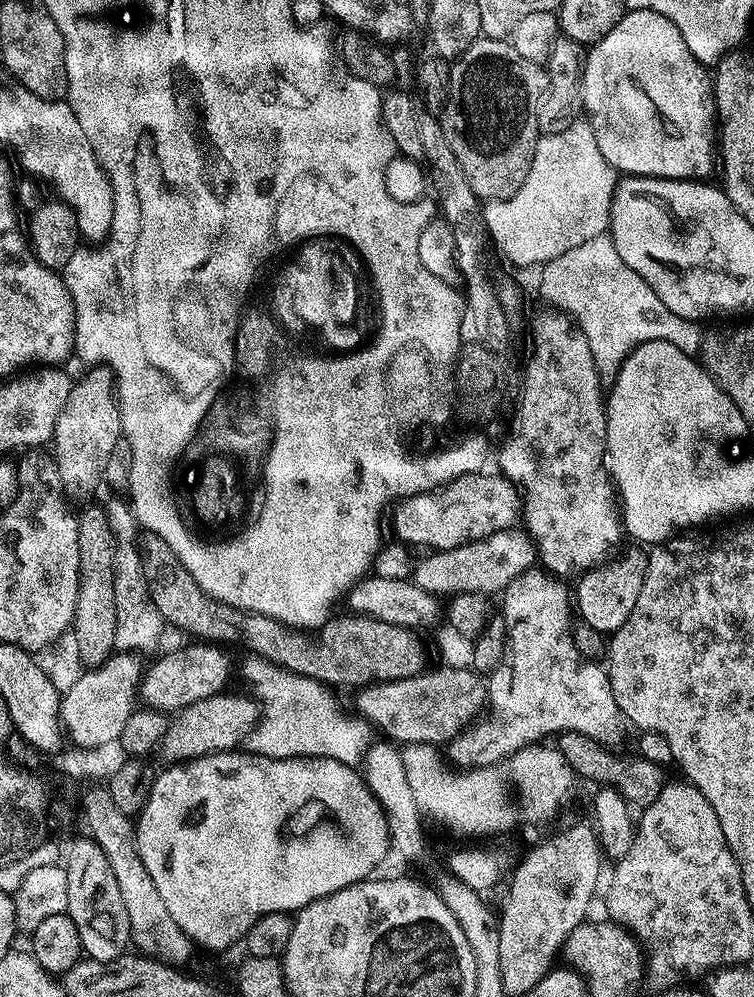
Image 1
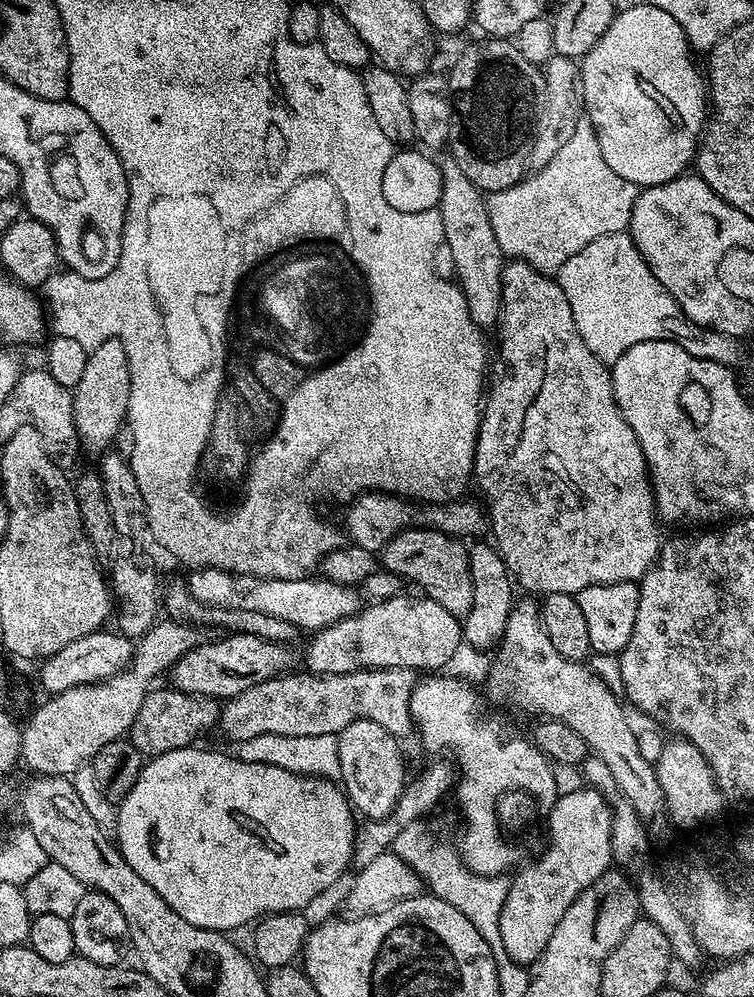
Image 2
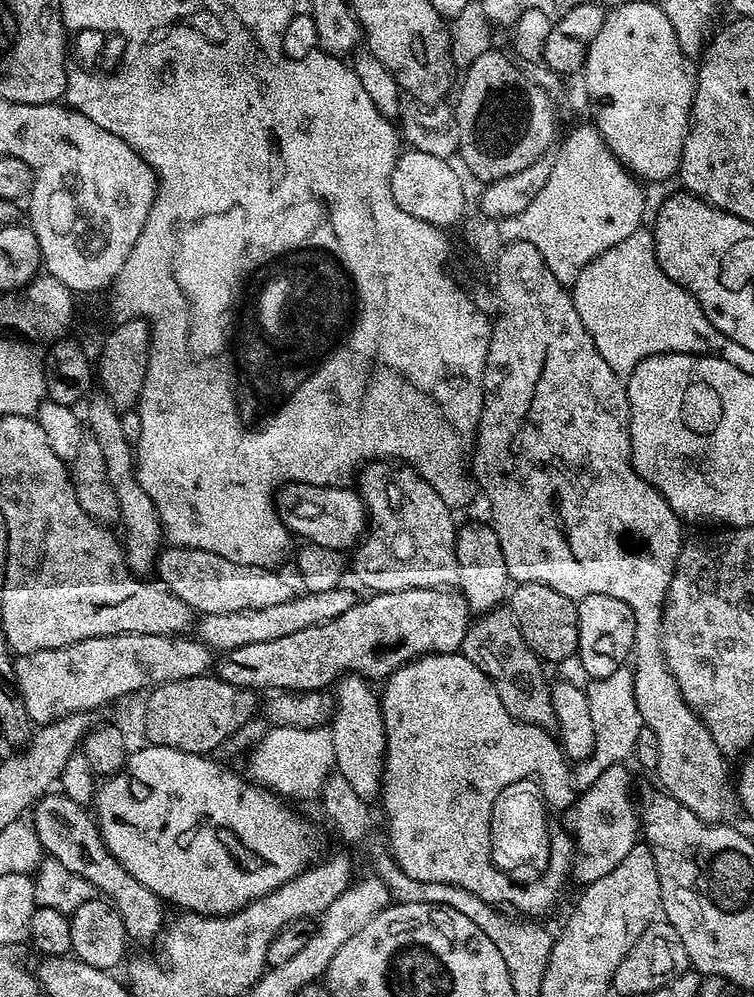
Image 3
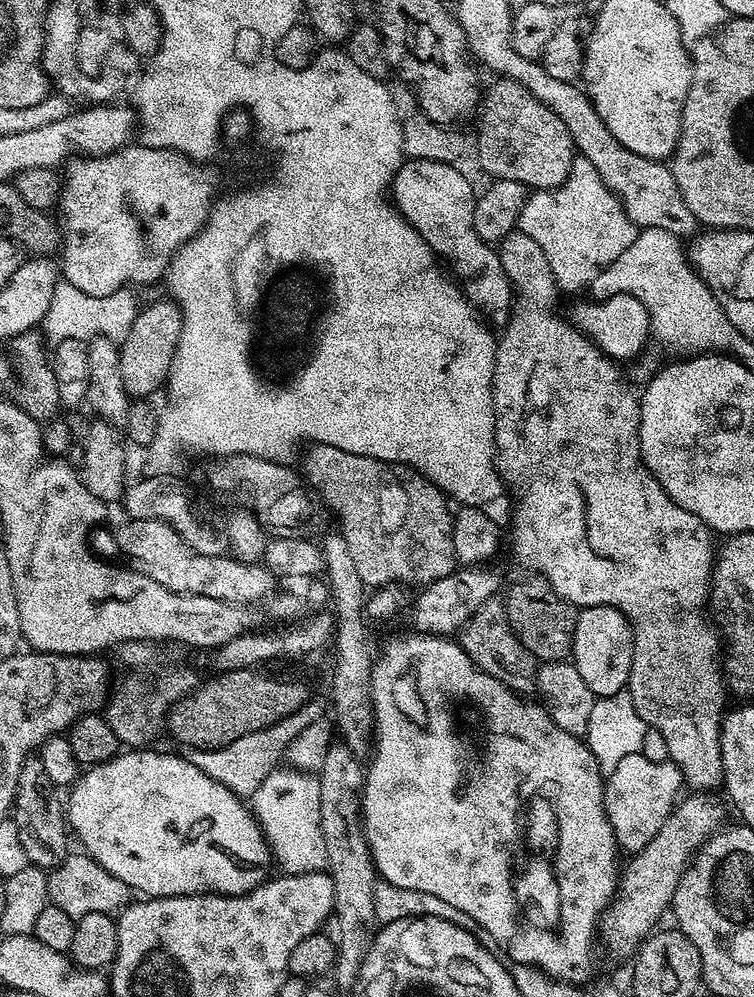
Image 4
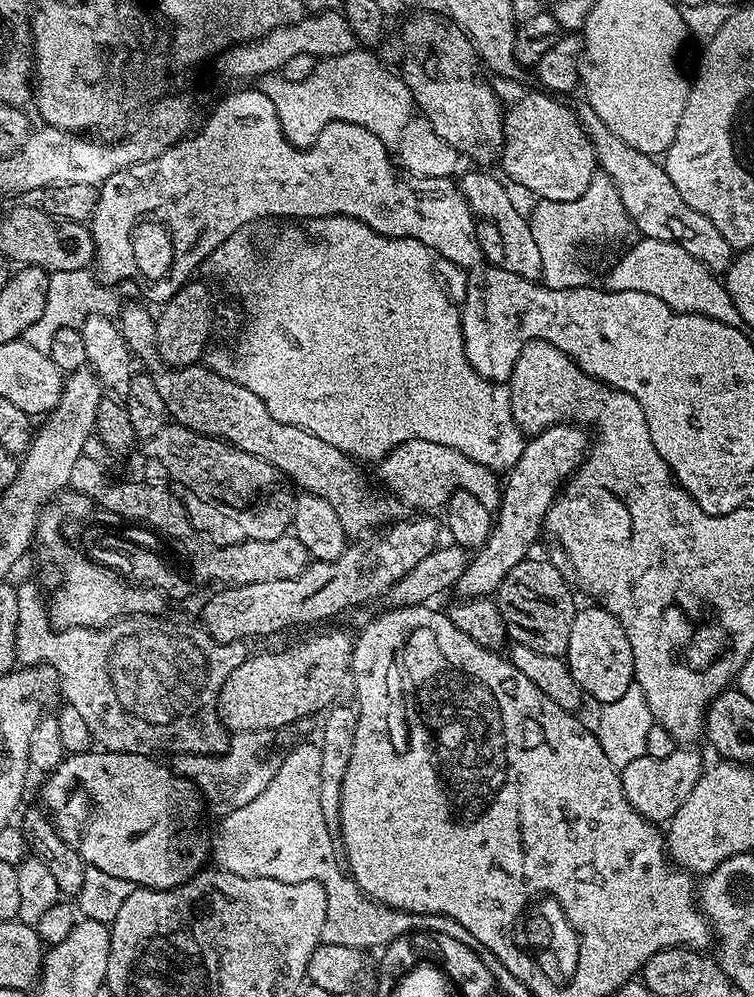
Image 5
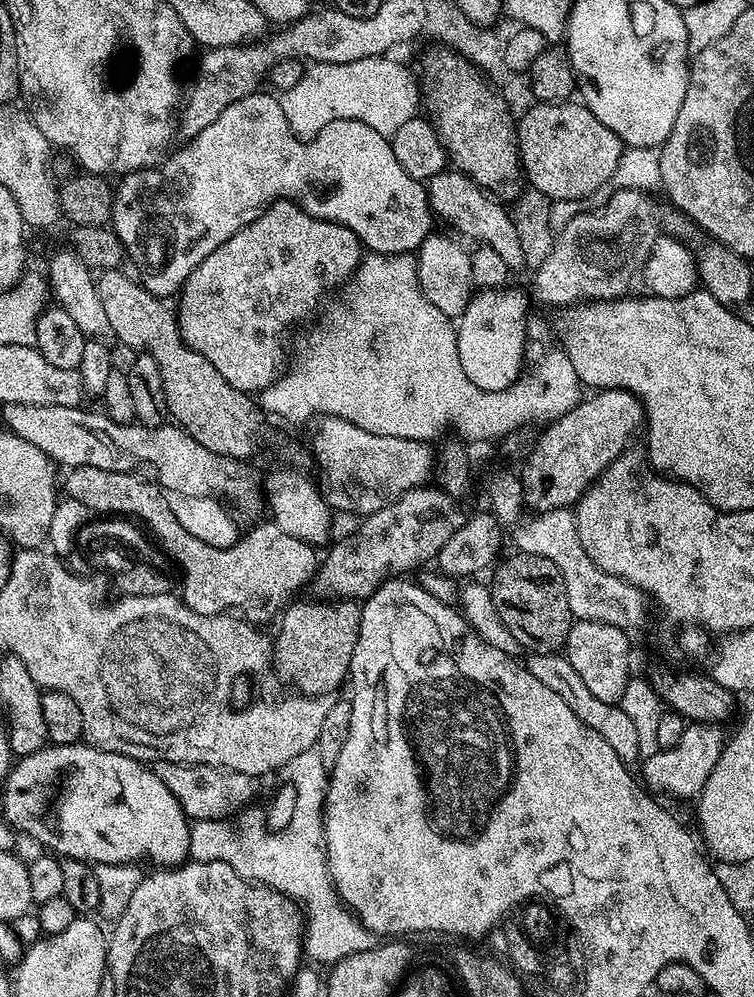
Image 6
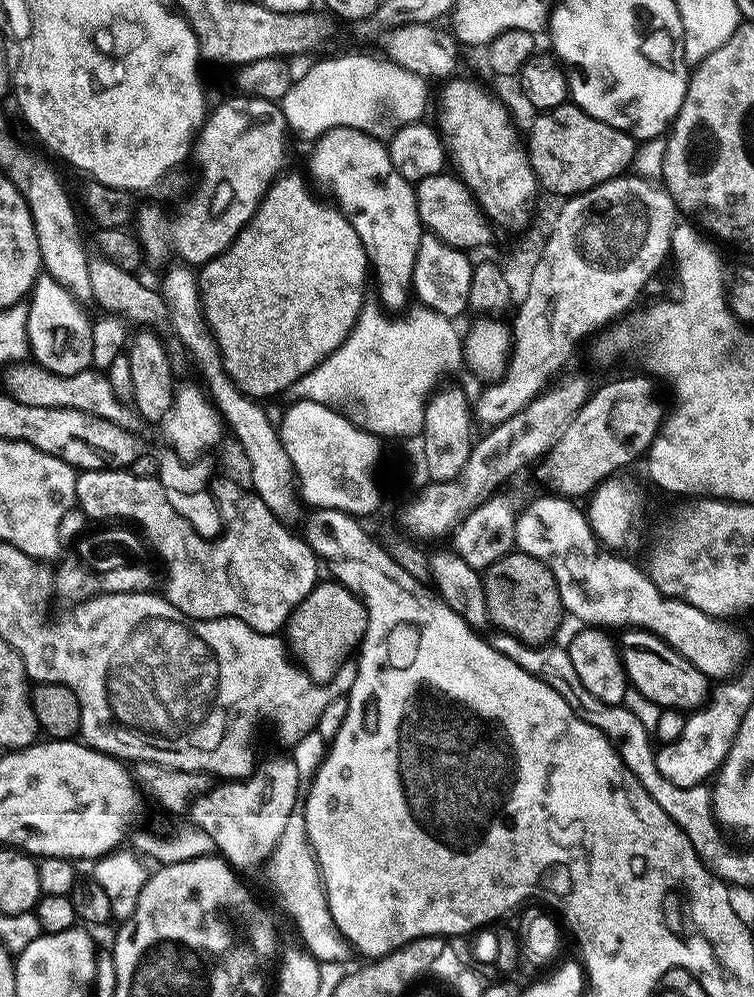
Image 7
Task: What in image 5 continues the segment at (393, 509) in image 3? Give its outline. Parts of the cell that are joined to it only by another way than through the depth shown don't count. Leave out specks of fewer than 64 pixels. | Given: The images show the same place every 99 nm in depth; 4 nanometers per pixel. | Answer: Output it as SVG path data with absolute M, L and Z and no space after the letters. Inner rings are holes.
M195 363L186 368L164 366L161 369L154 379L159 397L175 423L223 440L246 454L254 454L254 458L270 462L270 466L287 476L297 489L309 496L326 498L330 506L334 506L334 514L338 514L338 522L342 522L342 530L350 538L363 537L385 523L388 508L383 498L376 496L375 490L368 485L360 469L363 467L338 450L338 446L330 446L330 442L318 438L318 434L310 434L310 430L278 422L254 390L246 390L246 386L218 375L207 366Z

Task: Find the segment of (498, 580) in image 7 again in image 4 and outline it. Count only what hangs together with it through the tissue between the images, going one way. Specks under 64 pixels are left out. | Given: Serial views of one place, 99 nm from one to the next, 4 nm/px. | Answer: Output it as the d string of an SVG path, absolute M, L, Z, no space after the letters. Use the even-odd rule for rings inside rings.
M535 574L525 575L525 580L512 584L508 596L503 597L504 609L508 615L514 634L536 656L537 661L568 660L572 655L572 639L576 629L577 613L573 605L562 599L544 577Z

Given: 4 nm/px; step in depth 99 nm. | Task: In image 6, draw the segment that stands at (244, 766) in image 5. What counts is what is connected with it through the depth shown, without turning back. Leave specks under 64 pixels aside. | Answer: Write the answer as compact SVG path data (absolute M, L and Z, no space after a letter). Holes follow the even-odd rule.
M157 760L154 771L162 782L166 782L166 790L178 798L185 816L193 820L221 820L227 812L235 808L243 809L256 796L257 781L241 772L229 772L227 768L215 768L205 764L179 764L169 760Z

